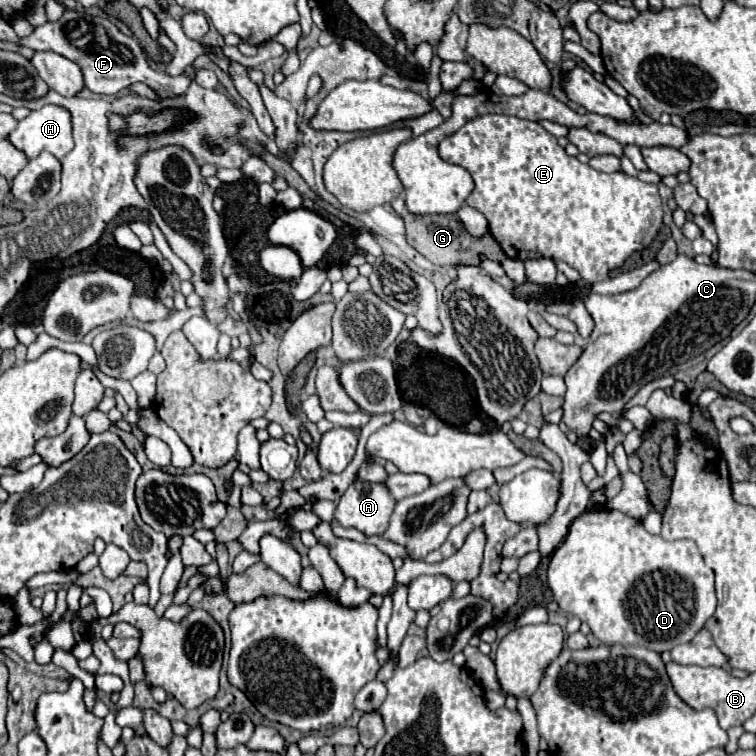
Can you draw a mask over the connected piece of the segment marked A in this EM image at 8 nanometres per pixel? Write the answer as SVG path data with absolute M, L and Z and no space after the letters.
M354 481L338 501L334 517L342 527L356 527L366 537L374 537L388 529L394 505L396 499L386 485Z

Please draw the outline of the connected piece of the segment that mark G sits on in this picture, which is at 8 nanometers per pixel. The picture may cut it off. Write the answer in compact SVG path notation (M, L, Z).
M410 213L404 217L404 223L406 223L408 243L434 265L450 265L450 267L476 265L480 267L482 253L496 263L502 263L506 259L502 247L496 243L496 239L490 233L482 237L468 235L468 231L464 231L464 225L456 219L456 215L412 215Z

